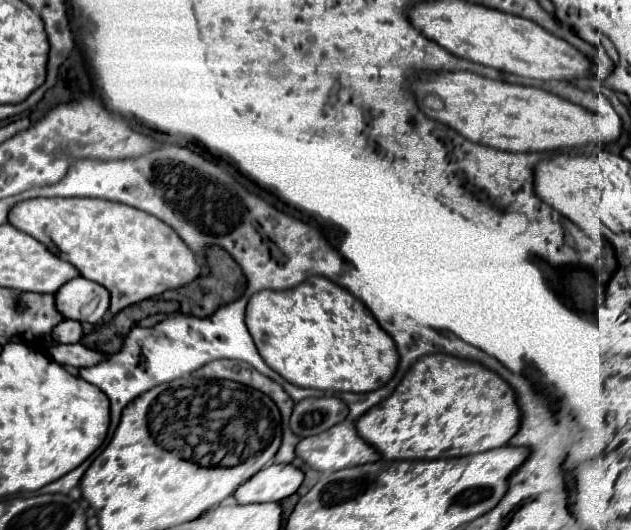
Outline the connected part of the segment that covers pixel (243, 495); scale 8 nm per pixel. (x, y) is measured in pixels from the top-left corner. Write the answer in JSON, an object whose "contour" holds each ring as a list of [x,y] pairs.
{"contour":[[[271,464],[263,472],[255,474],[247,484],[235,492],[237,504],[255,504],[255,502],[279,502],[295,494],[303,482],[305,474],[293,464]]]}

